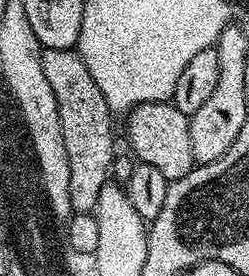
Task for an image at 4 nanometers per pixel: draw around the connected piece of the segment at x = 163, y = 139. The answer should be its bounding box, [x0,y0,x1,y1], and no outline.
[126,102,197,183]

